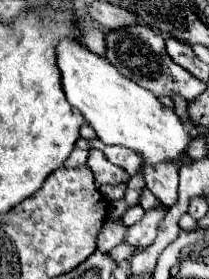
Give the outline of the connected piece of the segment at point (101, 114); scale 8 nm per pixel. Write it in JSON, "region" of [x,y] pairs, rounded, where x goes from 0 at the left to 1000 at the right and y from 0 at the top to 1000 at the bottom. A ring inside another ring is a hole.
{"region":[[[297,143],[268,186],[278,186],[278,244],[297,258],[297,315],[316,330],[316,358],[392,401],[411,437],[459,466],[469,495],[498,516],[526,523],[565,516],[622,530],[689,566],[670,609],[612,645],[603,703],[565,724],[526,724],[517,738],[517,789],[584,781],[612,738],[660,731],[670,688],[699,667],[679,624],[689,595],[727,595],[766,581],[852,581],[871,595],[919,588],[919,566],[890,559],[900,516],[919,509],[909,466],[823,387],[794,387],[727,330],[593,280],[507,208],[440,194],[421,172],[373,165],[364,151],[335,143]]]}

